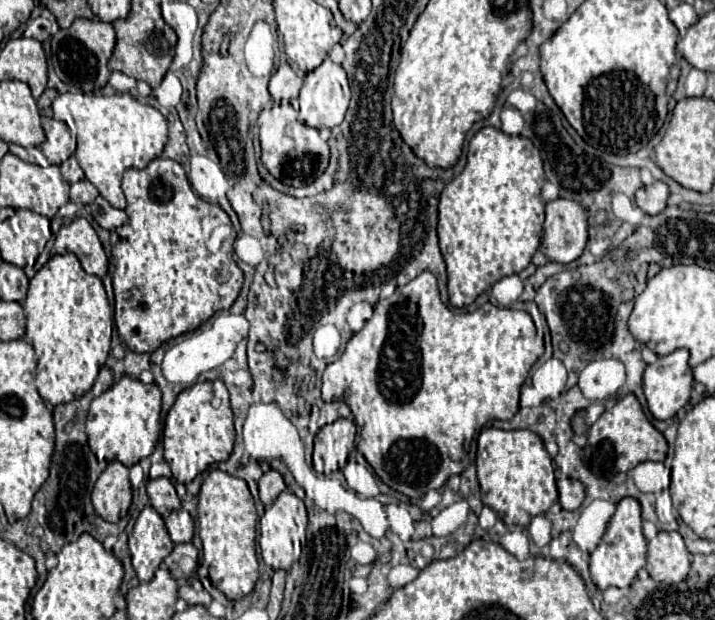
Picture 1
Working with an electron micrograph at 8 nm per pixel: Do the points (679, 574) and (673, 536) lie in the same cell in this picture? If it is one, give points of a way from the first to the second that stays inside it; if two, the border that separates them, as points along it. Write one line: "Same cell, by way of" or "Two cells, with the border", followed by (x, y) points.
Same cell, by way of (681, 555)

